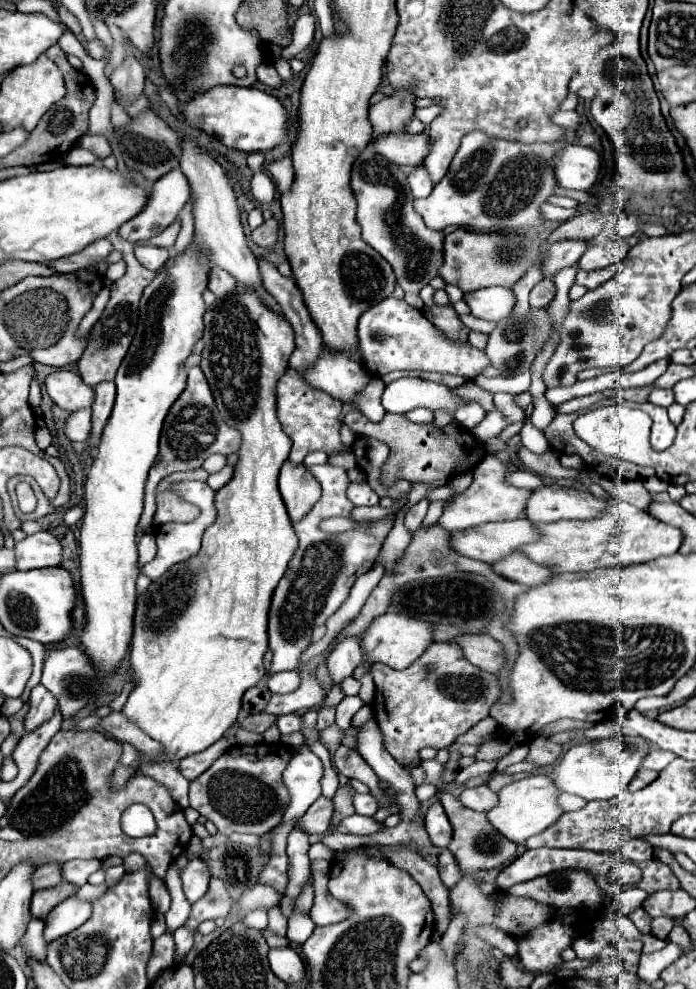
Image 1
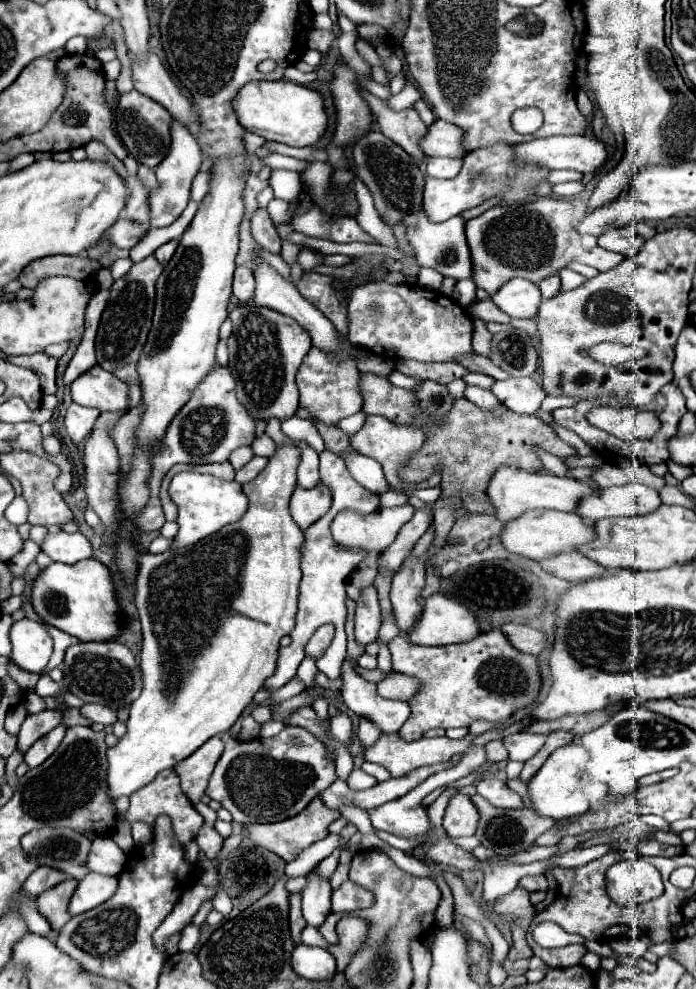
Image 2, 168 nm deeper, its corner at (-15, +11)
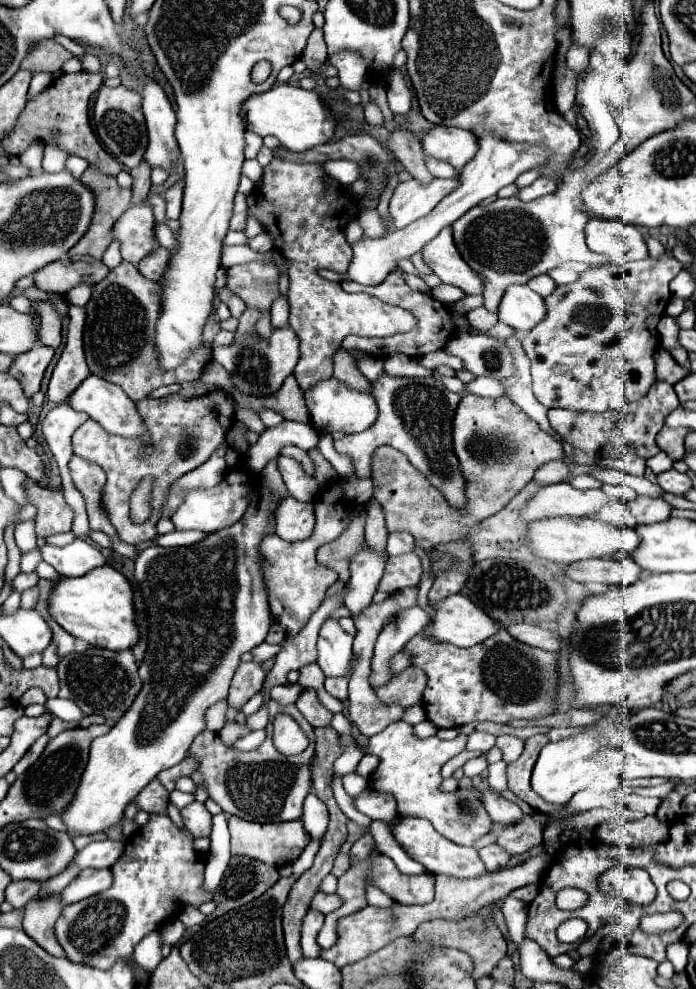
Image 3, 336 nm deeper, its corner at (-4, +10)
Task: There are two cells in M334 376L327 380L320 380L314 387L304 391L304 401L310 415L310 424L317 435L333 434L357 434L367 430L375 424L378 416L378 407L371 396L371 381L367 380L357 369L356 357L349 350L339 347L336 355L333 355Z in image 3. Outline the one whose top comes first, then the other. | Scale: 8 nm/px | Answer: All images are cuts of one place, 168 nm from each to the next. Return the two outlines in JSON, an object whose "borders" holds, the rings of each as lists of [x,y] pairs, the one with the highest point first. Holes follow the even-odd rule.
{"borders":[[[[339,347],[333,358],[334,377],[349,386],[349,389],[370,393],[371,381],[359,372],[355,362],[356,357],[352,356],[349,350]]],[[[334,376],[327,380],[320,380],[314,384],[314,387],[304,391],[304,401],[309,411],[310,424],[320,436],[331,435],[333,432],[342,432],[345,435],[357,434],[373,426],[378,416],[377,403],[371,393],[349,389],[349,386]]]]}

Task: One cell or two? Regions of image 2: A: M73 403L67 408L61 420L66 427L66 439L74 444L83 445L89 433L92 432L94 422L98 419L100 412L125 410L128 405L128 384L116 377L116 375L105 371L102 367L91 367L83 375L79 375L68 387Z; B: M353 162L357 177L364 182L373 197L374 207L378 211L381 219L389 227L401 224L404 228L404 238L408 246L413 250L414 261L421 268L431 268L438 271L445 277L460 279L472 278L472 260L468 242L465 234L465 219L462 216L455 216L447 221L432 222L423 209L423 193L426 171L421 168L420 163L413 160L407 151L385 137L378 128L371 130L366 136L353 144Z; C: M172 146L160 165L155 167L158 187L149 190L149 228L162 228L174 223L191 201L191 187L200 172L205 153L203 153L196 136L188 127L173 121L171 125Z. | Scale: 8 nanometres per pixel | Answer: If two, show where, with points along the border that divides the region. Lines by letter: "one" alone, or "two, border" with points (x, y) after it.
A: two, border (74, 402), (84, 406), (92, 406), (101, 411)
B: one
C: one

